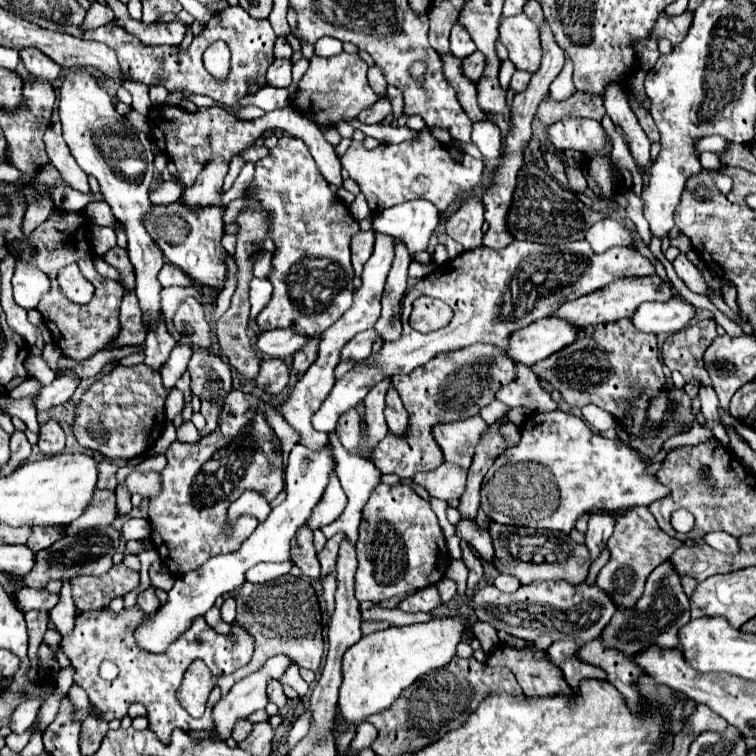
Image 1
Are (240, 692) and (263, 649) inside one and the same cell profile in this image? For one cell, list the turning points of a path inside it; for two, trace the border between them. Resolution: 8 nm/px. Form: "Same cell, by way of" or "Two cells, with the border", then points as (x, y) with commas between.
Two cells, with the border (222, 697), (229, 693), (235, 683), (238, 683), (243, 677), (259, 671), (265, 664), (265, 661), (275, 655), (286, 655), (295, 663)

